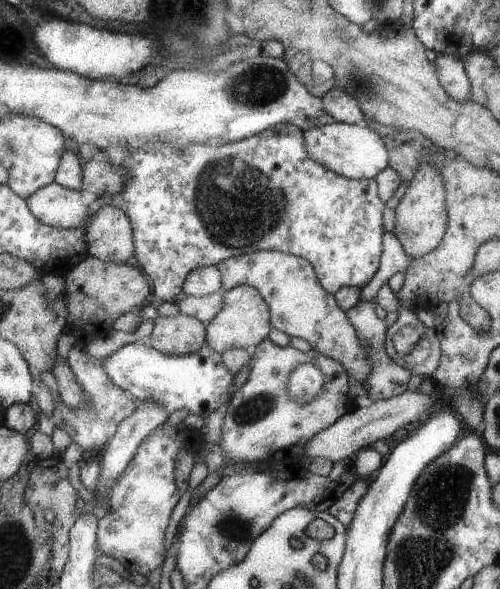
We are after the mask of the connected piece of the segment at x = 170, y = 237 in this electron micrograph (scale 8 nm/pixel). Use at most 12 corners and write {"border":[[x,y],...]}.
{"border":[[276,123],[222,146],[99,154],[125,172],[157,302],[192,269],[302,257],[330,294],[376,272],[372,179]]}

